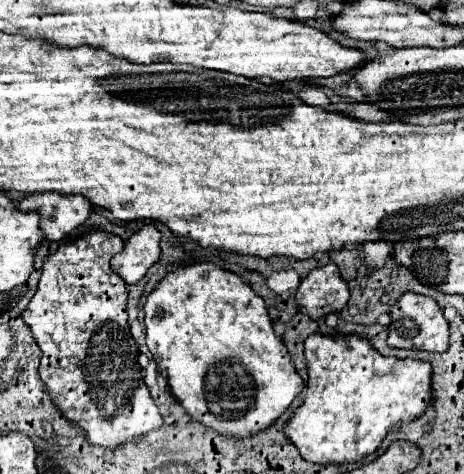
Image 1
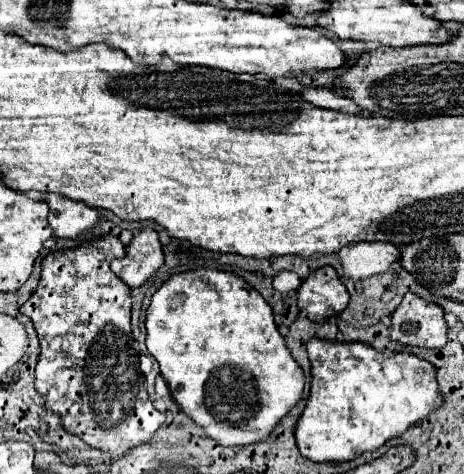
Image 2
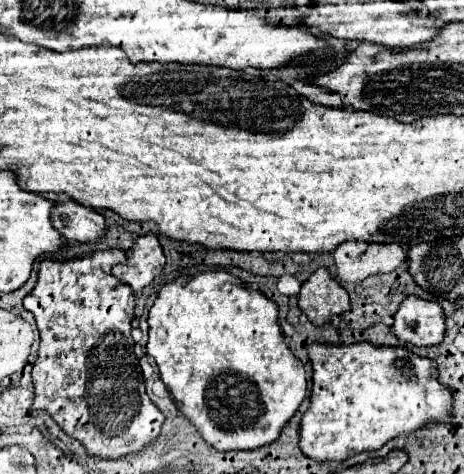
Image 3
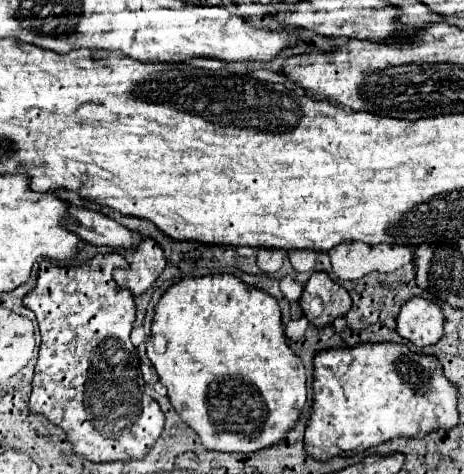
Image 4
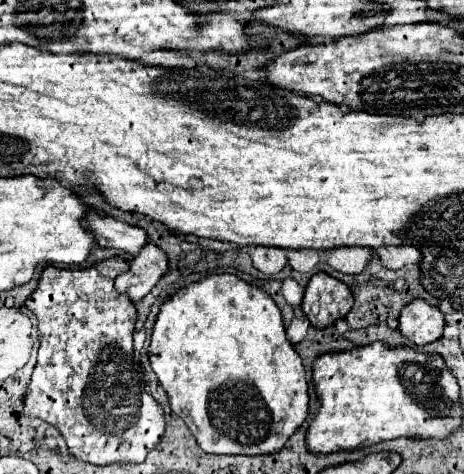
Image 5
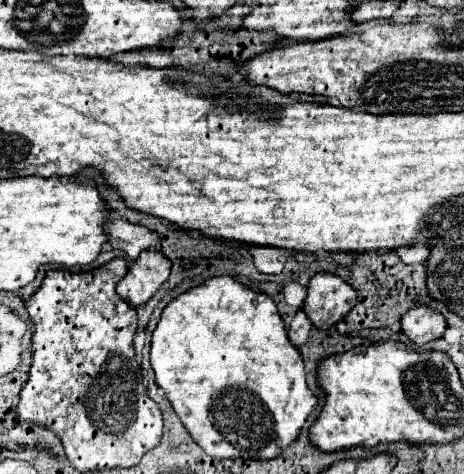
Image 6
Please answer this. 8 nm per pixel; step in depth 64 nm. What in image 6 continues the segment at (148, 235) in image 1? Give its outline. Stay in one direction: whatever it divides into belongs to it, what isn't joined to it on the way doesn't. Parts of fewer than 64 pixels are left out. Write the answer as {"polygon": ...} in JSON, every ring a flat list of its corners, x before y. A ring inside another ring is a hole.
{"polygon":[[148,250,132,262,128,274,116,284,116,292,132,306,144,304,168,278,170,260,158,252]]}

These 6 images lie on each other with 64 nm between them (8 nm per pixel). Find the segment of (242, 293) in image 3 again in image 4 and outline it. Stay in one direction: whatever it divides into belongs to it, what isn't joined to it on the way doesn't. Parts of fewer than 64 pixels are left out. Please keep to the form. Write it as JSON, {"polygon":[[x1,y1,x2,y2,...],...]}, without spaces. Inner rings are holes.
{"polygon":[[208,274,208,276,200,276,200,278,182,280,182,282,176,282,174,286,170,286,162,294,162,298,158,300,158,304,154,308,152,334,150,334,150,342,146,346,146,354,152,360,158,376,160,376,160,382,168,388,168,398,170,398,172,406,184,418,184,422,200,436,206,450,252,454,252,452,258,452,262,448,272,446,272,444,278,444,286,436,286,432,292,430,292,426,296,424,296,420,300,416,300,410,306,404,304,366,302,366,302,360,286,344,284,328,282,328,282,322,280,322,280,306,276,302,276,298,272,298,270,294,266,294,266,292,254,288,254,286,244,284,240,278,236,278,232,274]]}

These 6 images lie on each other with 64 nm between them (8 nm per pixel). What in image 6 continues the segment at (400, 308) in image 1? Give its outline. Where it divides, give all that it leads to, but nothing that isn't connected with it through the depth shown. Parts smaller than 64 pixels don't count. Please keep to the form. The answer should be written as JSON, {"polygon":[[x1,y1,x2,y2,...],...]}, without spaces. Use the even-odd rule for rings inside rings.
{"polygon":[[428,306,410,308,402,320,402,332,418,346,424,346,436,338,440,338,446,330,446,320,440,312]]}

